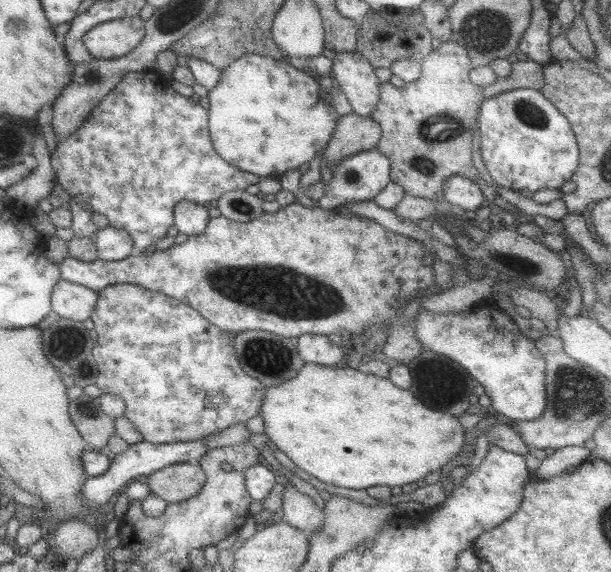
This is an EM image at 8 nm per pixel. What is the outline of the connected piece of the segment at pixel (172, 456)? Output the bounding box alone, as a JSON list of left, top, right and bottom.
[81,439,208,506]

